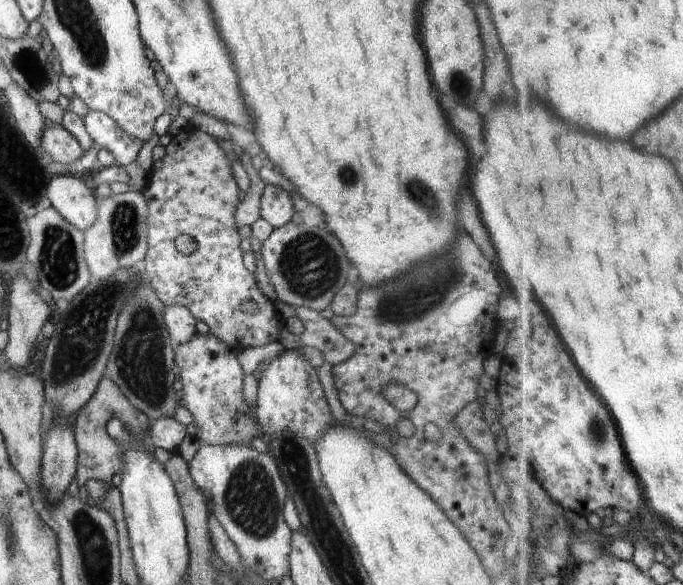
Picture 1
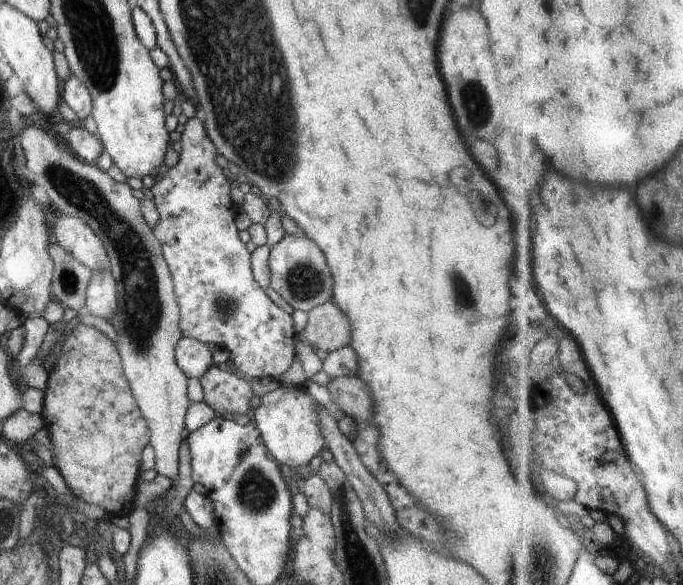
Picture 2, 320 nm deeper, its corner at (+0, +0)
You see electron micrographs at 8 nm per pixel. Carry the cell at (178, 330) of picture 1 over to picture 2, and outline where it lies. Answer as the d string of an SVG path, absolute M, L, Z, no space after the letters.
M182 337L175 350L176 364L188 378L200 378L212 366L212 354L203 342Z

